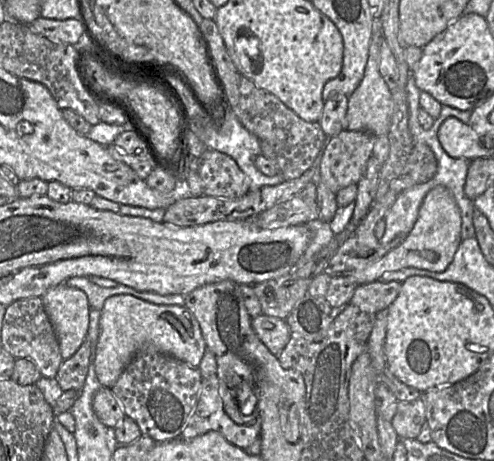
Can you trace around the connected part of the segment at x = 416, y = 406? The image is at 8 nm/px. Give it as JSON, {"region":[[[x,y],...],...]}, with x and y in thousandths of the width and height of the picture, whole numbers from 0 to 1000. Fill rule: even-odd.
{"region":[[[856,859],[840,870],[808,870],[791,913],[810,952],[840,952],[862,915],[862,876]]]}

